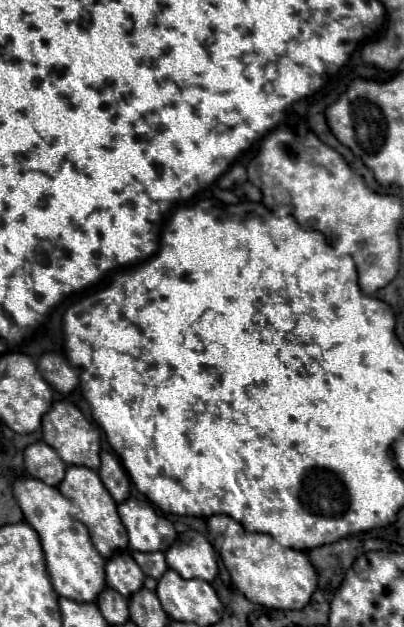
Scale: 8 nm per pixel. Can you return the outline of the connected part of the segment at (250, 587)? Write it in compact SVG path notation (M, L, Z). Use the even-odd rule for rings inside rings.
M214 515L208 519L208 541L220 553L236 589L252 603L270 609L304 609L318 587L316 571L306 553L280 547L270 535L244 531L244 527L228 515Z

